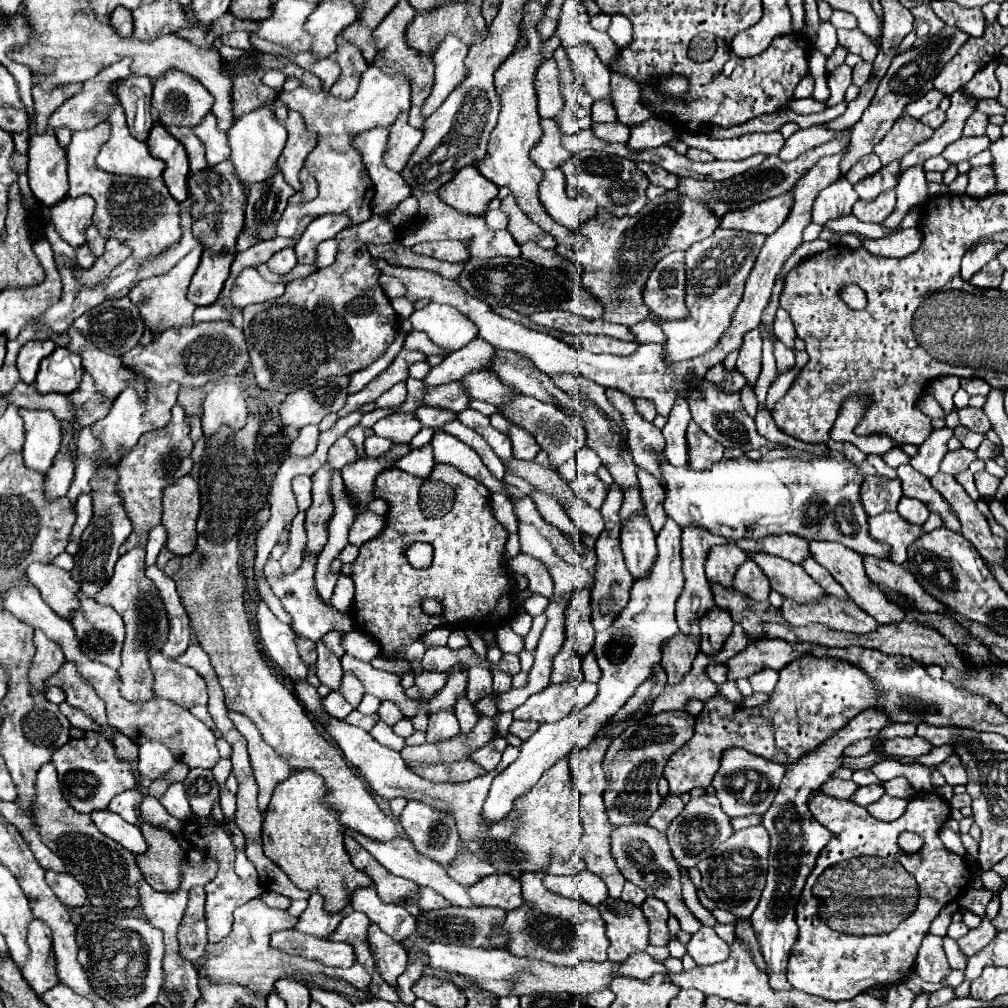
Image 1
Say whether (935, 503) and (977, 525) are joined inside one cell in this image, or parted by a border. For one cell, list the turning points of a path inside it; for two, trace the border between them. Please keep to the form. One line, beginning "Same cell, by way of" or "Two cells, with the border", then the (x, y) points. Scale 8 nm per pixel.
Two cells, with the border (930, 479), (931, 484), (941, 493), (941, 496), (948, 502), (948, 505), (951, 505), (952, 512), (959, 517), (959, 522), (962, 526), (960, 533)

